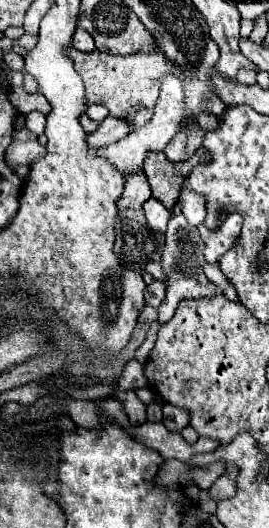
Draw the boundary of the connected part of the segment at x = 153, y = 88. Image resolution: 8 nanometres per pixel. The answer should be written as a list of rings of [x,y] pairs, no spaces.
[[[69,47],[69,55],[75,61],[77,73],[83,77],[85,89],[87,89],[87,103],[101,103],[109,107],[109,115],[125,117],[133,129],[139,129],[147,123],[149,115],[153,113],[155,99],[159,95],[159,79],[167,73],[177,75],[179,65],[175,65],[171,59],[167,59],[163,53],[137,53],[129,57],[121,55],[107,55],[99,51],[81,53],[73,47]]]

